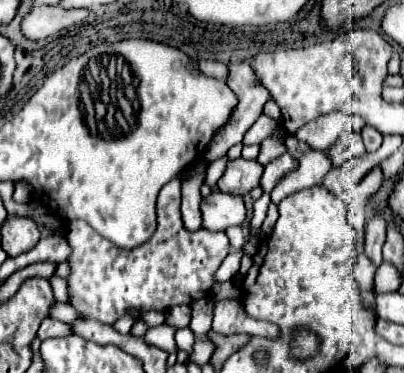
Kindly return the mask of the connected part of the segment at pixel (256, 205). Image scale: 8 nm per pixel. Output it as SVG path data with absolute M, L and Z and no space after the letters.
M263 193L263 195L253 203L253 218L249 223L247 230L258 229L261 227L268 209L271 203L270 195Z

